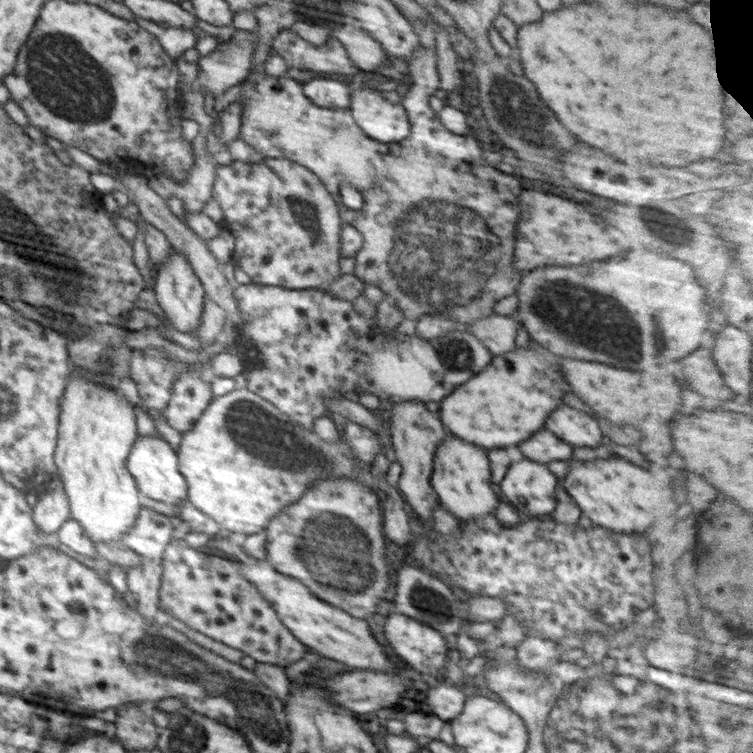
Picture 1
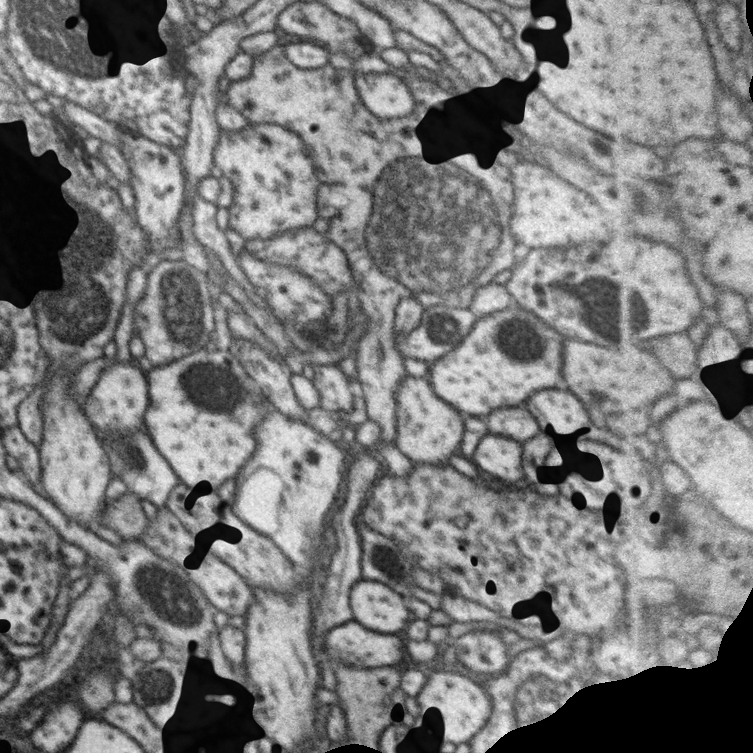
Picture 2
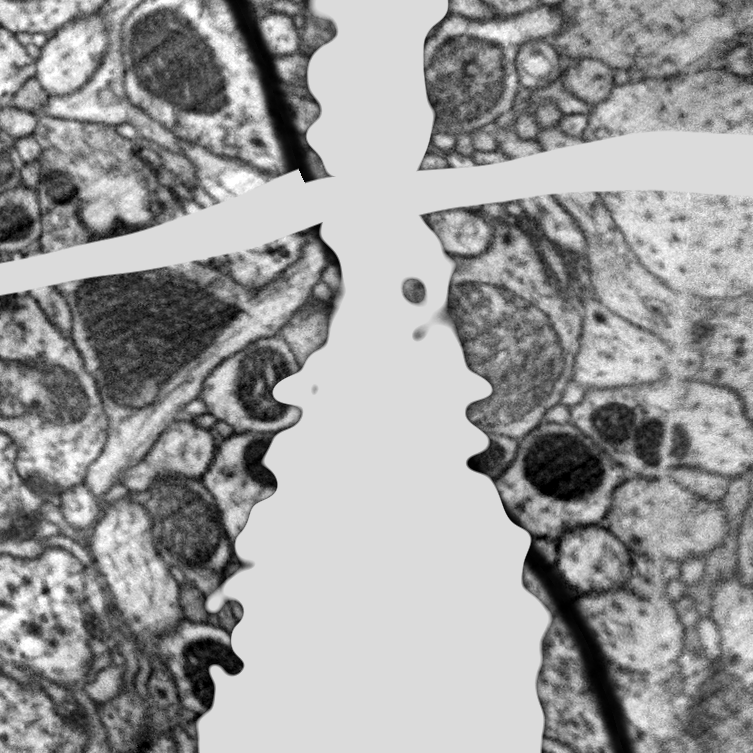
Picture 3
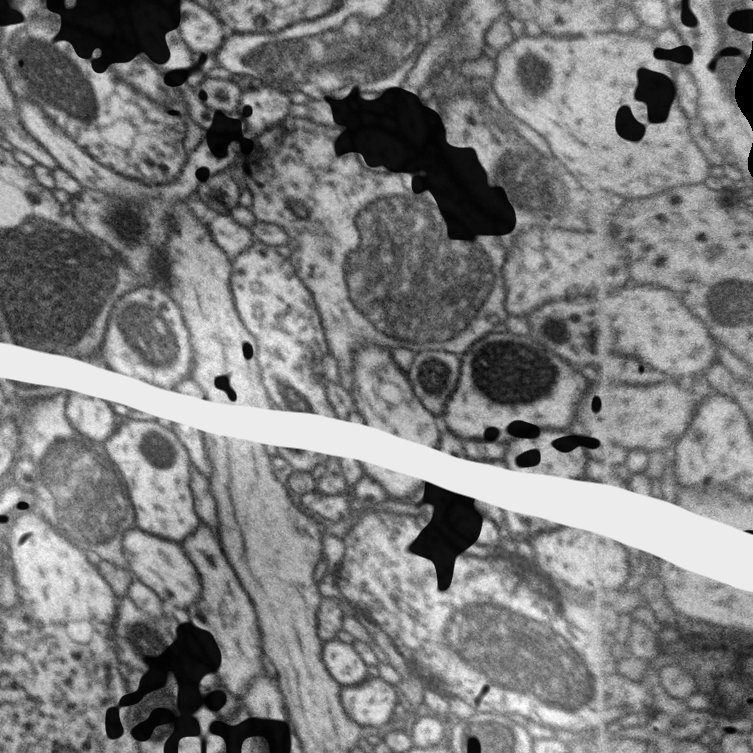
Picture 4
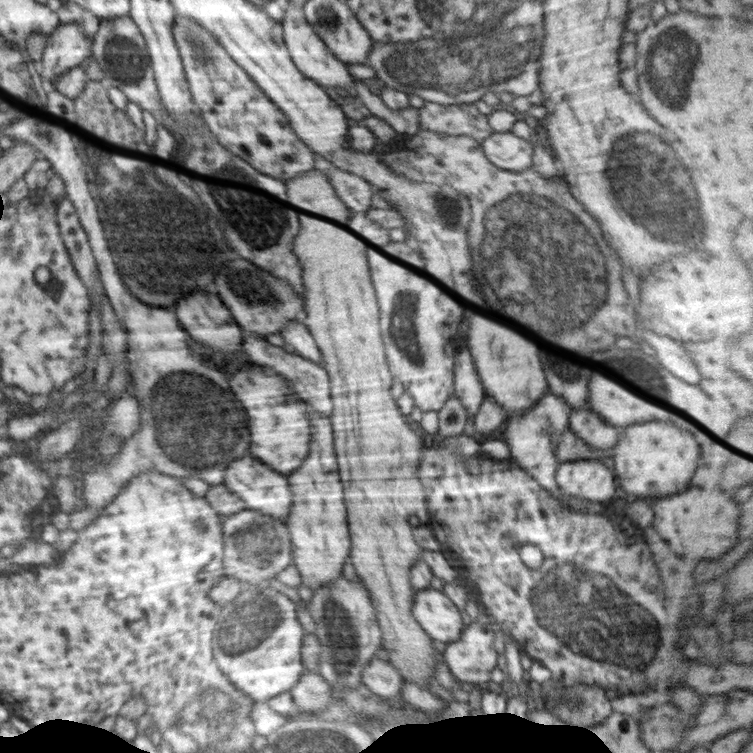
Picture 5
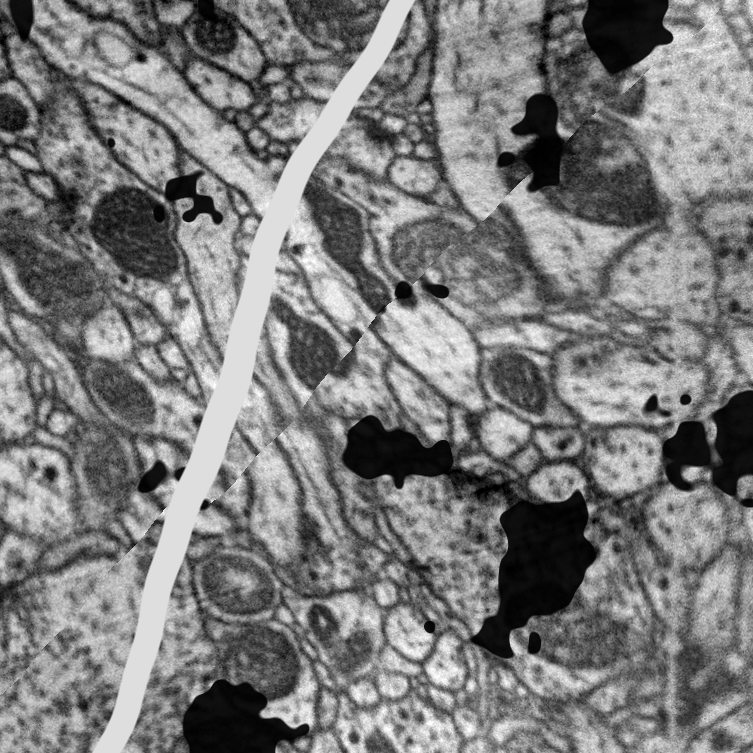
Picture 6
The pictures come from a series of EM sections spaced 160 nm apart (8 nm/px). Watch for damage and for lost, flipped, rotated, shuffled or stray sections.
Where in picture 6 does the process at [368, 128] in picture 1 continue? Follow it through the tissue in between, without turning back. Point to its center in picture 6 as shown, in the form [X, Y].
[417, 177]

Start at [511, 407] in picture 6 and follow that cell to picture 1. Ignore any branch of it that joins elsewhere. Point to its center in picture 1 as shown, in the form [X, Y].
[310, 348]

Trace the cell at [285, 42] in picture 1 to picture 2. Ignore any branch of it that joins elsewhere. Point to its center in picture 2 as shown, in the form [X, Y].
[313, 20]

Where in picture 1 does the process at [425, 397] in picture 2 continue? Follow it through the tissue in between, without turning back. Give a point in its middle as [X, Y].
[461, 473]

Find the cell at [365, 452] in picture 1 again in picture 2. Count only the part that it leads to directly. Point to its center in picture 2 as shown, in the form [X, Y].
[334, 392]

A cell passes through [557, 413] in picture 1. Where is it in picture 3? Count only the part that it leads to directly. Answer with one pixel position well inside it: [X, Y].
[590, 560]

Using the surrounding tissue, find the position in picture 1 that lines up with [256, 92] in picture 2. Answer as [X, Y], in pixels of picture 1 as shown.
[265, 135]

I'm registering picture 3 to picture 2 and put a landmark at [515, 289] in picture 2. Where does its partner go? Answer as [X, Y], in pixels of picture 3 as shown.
[559, 416]

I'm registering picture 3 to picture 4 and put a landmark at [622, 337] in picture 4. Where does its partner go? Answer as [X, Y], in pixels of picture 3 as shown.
[686, 441]

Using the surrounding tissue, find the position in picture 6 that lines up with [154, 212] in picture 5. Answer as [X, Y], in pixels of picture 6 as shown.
[58, 269]

